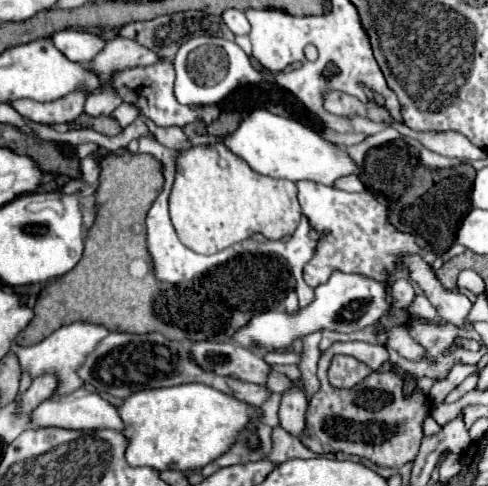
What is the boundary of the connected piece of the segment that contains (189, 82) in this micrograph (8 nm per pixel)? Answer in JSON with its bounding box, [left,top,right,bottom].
[174,36,264,104]

